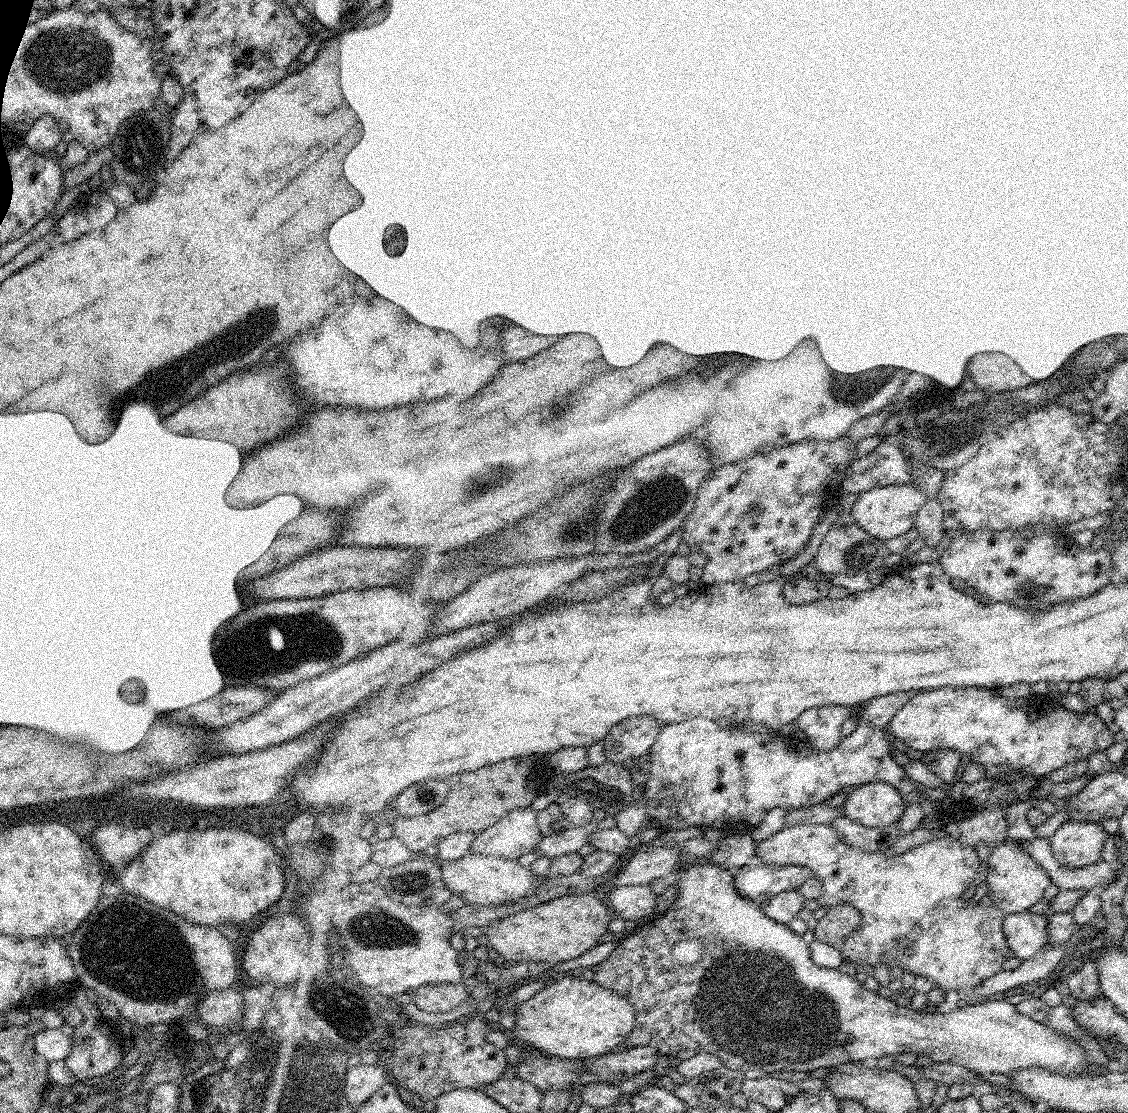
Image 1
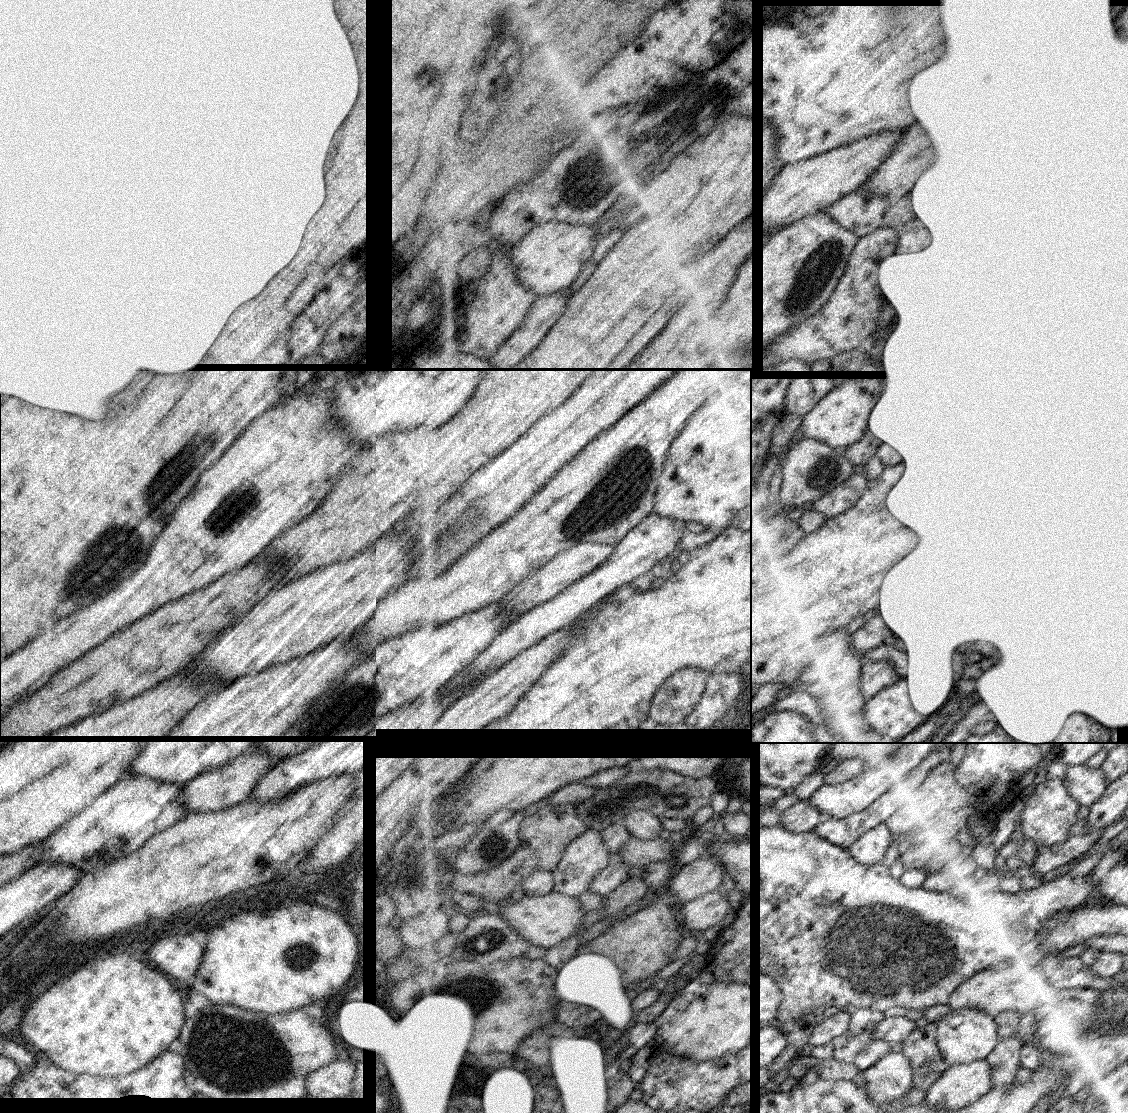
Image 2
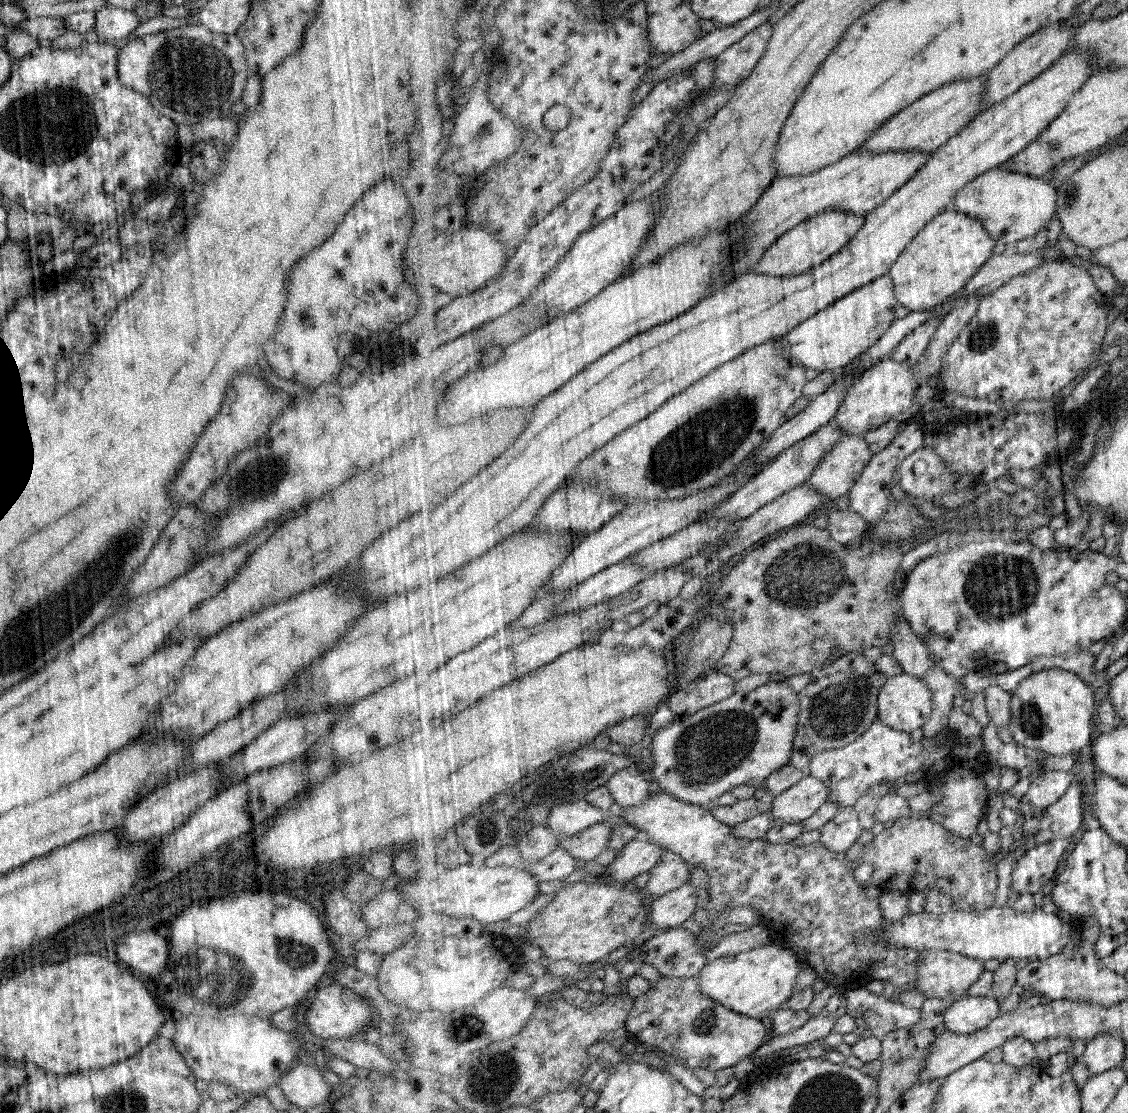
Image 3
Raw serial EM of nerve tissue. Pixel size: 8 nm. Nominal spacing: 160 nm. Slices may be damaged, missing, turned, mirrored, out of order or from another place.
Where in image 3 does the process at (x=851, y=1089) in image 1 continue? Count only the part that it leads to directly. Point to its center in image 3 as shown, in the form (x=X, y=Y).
(x=941, y=974)

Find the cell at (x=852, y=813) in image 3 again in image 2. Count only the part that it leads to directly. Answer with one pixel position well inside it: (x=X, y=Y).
(x=872, y=847)

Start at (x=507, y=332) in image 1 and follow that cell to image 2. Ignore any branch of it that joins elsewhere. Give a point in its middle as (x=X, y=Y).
(x=547, y=310)

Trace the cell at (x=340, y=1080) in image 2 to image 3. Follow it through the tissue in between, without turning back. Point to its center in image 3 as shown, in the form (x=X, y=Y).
(x=303, y=1087)

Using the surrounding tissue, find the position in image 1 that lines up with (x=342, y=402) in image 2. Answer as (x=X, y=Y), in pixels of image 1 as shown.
(x=379, y=344)

